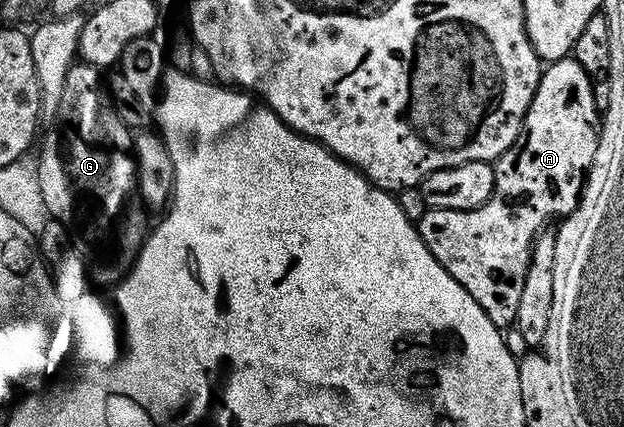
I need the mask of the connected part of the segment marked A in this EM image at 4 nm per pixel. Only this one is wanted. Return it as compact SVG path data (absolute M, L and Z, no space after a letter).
M555 58L552 64L542 69L539 85L533 94L533 102L529 106L529 110L523 119L521 130L517 134L517 138L513 142L513 146L509 146L499 155L498 160L494 161L495 169L495 189L493 194L479 208L474 208L468 212L461 210L441 210L440 208L428 208L427 213L417 221L419 237L425 242L427 249L433 254L433 258L437 258L437 262L441 266L445 266L445 270L457 282L461 282L461 286L465 286L465 290L469 290L469 294L478 304L483 307L485 314L489 314L489 318L501 330L507 330L514 325L517 318L517 306L521 302L521 286L525 286L525 274L531 265L531 250L535 243L536 236L544 231L546 220L556 218L564 218L570 215L576 207L581 204L581 193L585 188L585 173L595 162L597 154L597 146L599 145L599 129L601 123L601 108L595 105L595 88L591 85L593 80L592 73L586 72L581 65L573 58Z

